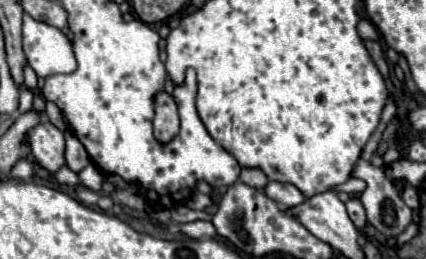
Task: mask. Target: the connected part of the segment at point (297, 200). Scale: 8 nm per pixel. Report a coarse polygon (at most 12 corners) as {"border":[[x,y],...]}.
{"border":[[268,182],[266,196],[296,206],[306,196],[294,184]]}

